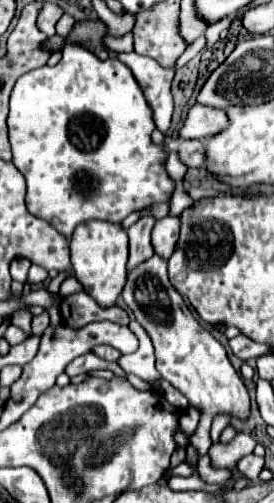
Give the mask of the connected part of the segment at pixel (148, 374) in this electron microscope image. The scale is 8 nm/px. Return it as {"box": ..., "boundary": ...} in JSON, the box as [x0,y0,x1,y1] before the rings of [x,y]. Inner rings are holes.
{"box":[118,323,160,383],"boundary":[[[130,323],[130,331],[138,337],[140,341],[140,347],[136,353],[132,355],[122,355],[122,359],[118,361],[120,367],[126,371],[126,373],[132,373],[136,377],[140,377],[142,381],[146,383],[156,383],[160,381],[160,373],[156,371],[154,367],[154,347],[150,343],[150,337],[148,333],[138,325],[138,323]]]}

